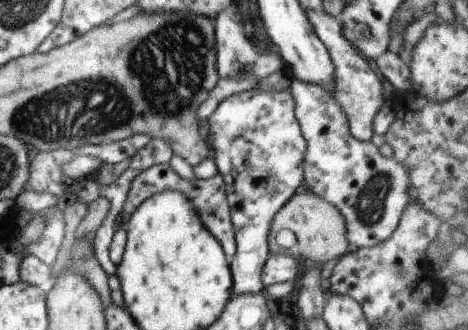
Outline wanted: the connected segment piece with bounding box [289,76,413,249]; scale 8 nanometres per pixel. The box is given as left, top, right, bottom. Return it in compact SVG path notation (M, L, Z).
M293 76L289 91L294 98L294 112L307 144L303 160L304 183L307 188L338 208L346 224L346 240L353 248L369 249L388 240L397 229L403 210L413 198L408 170L396 162L394 157L382 156L371 140L359 141L351 135L346 114L326 88L300 82Z

